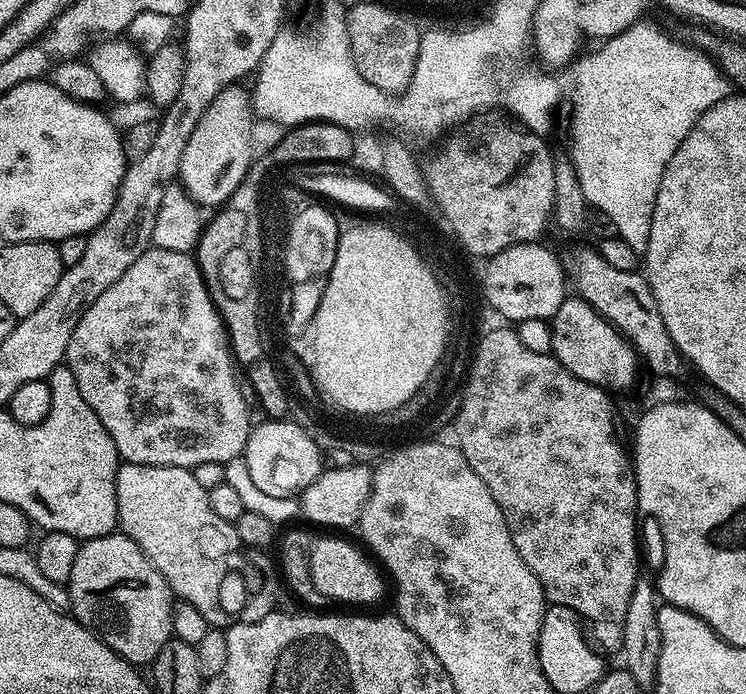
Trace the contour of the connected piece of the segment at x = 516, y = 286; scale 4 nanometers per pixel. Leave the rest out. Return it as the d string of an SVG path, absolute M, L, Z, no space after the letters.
M544 242L514 244L490 260L484 278L485 298L494 312L505 321L548 320L566 298L566 277L561 257L555 256Z

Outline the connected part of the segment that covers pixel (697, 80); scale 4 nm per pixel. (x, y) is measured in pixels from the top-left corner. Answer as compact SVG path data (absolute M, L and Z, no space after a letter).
M644 23L631 24L626 30L622 30L622 34L609 36L597 47L600 48L597 52L592 52L589 56L584 57L581 55L570 68L570 72L576 75L576 85L572 88L572 153L570 153L570 159L576 168L578 182L582 186L582 194L595 211L606 214L606 218L610 218L610 222L614 222L616 235L621 240L625 240L637 254L644 253L650 242L650 222L654 214L654 202L658 198L658 186L662 182L662 174L666 170L670 158L674 158L678 146L686 138L686 134L690 134L690 130L698 122L698 118L702 118L702 114L706 114L706 110L710 110L710 106L722 102L730 94L730 81L717 67L711 55L706 56L686 44L679 44L674 37L667 36L656 24Z

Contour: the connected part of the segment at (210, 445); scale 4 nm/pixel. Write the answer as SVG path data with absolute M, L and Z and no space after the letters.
M150 246L143 252L138 258L138 262L134 262L134 266L130 266L130 270L126 270L126 274L122 274L122 278L118 278L118 282L106 286L106 290L102 290L102 294L98 294L98 298L94 298L91 306L80 315L78 326L74 326L74 334L68 343L66 366L70 370L70 374L74 374L74 382L78 382L78 391L81 392L82 398L86 398L86 406L90 406L90 410L94 410L94 414L98 414L102 426L106 426L106 434L110 434L121 461L130 464L149 464L150 466L170 466L171 468L193 470L200 463L225 465L230 462L230 458L243 456L250 431L250 408L238 392L236 385L238 372L234 367L232 350L228 347L228 334L224 330L220 311L210 298L208 287L204 284L200 273L200 267L189 253L162 250L155 246Z

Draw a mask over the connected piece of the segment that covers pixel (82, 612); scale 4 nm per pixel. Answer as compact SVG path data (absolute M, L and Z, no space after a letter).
M113 534L110 536L99 536L93 540L83 541L78 550L78 558L74 558L74 570L70 570L70 578L67 585L68 597L72 603L70 609L71 615L75 616L80 623L85 624L87 628L91 628L93 632L97 633L101 640L107 642L110 647L115 650L119 656L127 660L129 664L133 666L151 665L154 658L158 658L158 650L162 650L162 646L166 646L166 642L173 639L172 635L172 605L174 603L174 597L170 586L162 578L162 574L158 574L158 570L152 565L146 558L144 551L137 546L134 541L123 534Z

